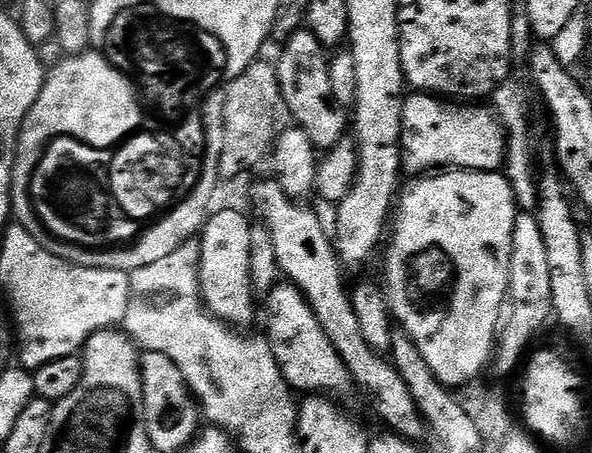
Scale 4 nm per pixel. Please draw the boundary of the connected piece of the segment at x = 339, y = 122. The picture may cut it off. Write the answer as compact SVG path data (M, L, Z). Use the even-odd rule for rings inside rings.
M309 29L298 30L289 38L287 43L281 46L282 54L276 57L276 68L278 70L278 86L282 92L281 104L292 113L293 121L300 129L307 131L315 148L325 151L336 145L348 131L347 110L339 104L332 95L332 83L330 75L329 60L325 46L322 46Z

